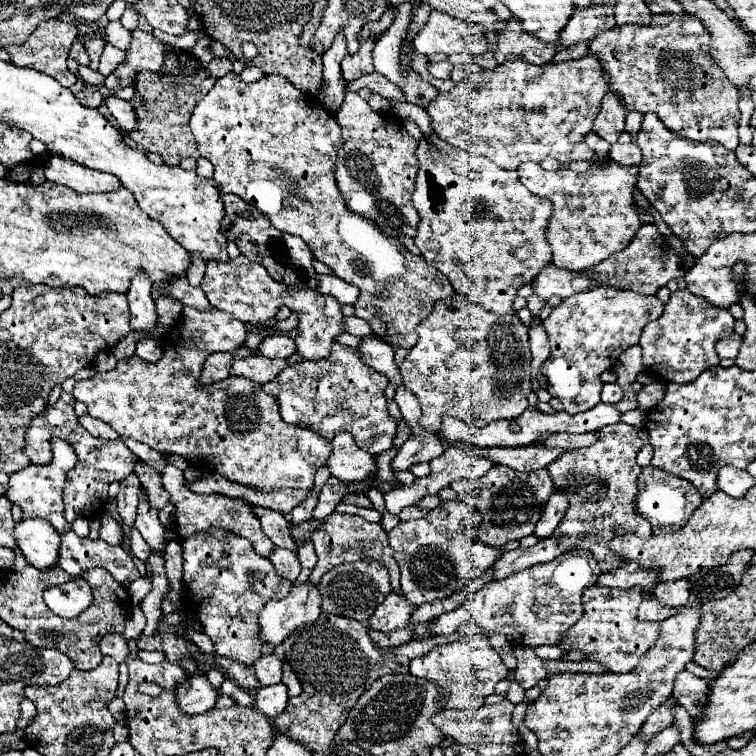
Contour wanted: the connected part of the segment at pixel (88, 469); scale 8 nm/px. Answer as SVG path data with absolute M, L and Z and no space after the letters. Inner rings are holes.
M61 393L59 401L49 405L39 417L33 419L27 437L25 437L25 455L33 463L51 463L51 439L59 437L65 439L77 453L77 463L71 471L67 471L65 481L65 519L73 523L77 517L95 519L103 513L107 503L107 489L113 481L125 479L129 473L133 473L133 467L137 463L137 455L129 451L129 447L121 441L105 441L93 437L87 429L79 425L79 417L73 409L75 397L71 393Z

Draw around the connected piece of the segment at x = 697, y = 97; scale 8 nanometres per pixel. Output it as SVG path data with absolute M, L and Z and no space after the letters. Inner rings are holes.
M653 15L653 23L649 27L621 25L603 31L597 39L593 39L593 43L589 43L589 51L601 59L601 65L609 75L611 91L621 99L627 111L657 113L665 127L681 137L701 143L721 143L726 149L736 149L737 128L741 119L737 109L739 93L725 77L723 69L713 63L709 43L711 35L695 15Z

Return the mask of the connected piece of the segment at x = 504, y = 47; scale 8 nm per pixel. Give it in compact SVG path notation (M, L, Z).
M517 19L507 21L507 29L497 35L497 43L499 43L495 51L497 63L509 59L525 59L533 65L545 65L559 51L557 43L543 43L535 35L525 33Z

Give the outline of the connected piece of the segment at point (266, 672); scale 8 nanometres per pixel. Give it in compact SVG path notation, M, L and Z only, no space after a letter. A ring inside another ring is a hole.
M269 653L269 655L261 655L255 663L253 669L257 673L257 679L261 685L275 685L281 681L281 665L283 665L283 657L279 657L277 653Z

